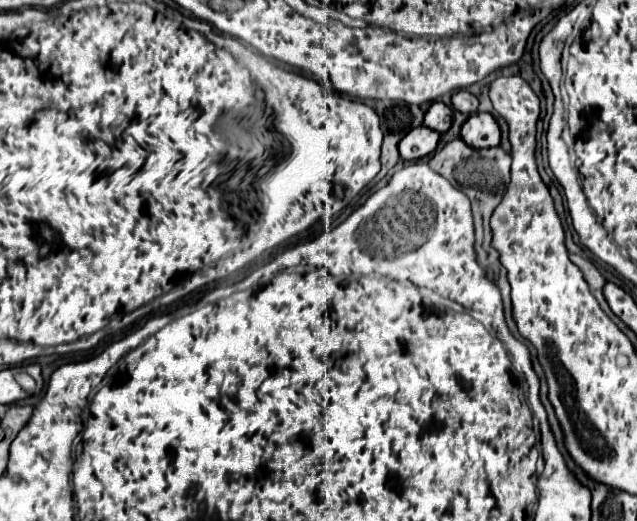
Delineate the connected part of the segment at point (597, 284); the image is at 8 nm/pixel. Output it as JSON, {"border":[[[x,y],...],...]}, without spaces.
{"border":[[[570,255],[570,259],[572,259],[572,263],[574,263],[574,265],[578,265],[578,267],[580,267],[580,271],[584,273],[584,279],[586,279],[586,283],[588,283],[590,291],[596,295],[596,301],[600,303],[600,307],[602,307],[602,309],[606,309],[606,307],[608,307],[608,303],[606,303],[606,299],[604,299],[604,295],[602,295],[604,277],[600,275],[600,271],[598,271],[598,269],[588,261],[588,259],[584,259],[584,257],[580,257],[580,255]]]}

